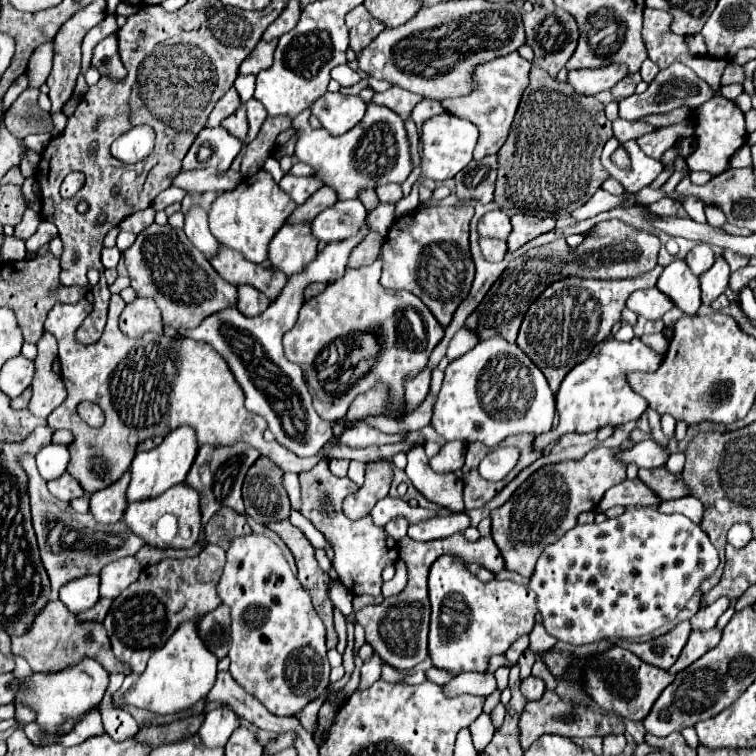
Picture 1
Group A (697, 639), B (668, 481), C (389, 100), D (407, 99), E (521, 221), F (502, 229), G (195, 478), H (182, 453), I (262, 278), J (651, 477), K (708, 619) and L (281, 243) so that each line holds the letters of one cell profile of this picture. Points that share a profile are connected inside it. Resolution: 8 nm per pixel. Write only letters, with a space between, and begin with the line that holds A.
A
B J
C D
E
F
G
H
I
K
L

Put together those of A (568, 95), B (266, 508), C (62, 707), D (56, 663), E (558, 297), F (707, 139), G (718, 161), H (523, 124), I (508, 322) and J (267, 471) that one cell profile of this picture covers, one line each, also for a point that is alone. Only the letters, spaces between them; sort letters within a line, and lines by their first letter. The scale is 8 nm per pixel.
A H
B J
C
D
E
F G
I

